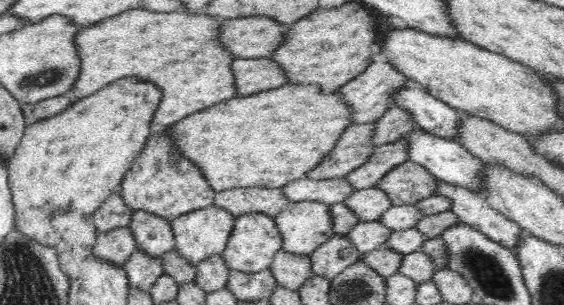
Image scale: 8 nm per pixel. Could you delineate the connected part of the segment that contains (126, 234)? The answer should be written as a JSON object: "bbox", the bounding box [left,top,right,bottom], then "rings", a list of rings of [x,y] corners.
{"bbox":[91,226,136,266],"rings":[[[126,226],[98,233],[91,252],[102,260],[122,266],[136,250],[134,232]]]}

